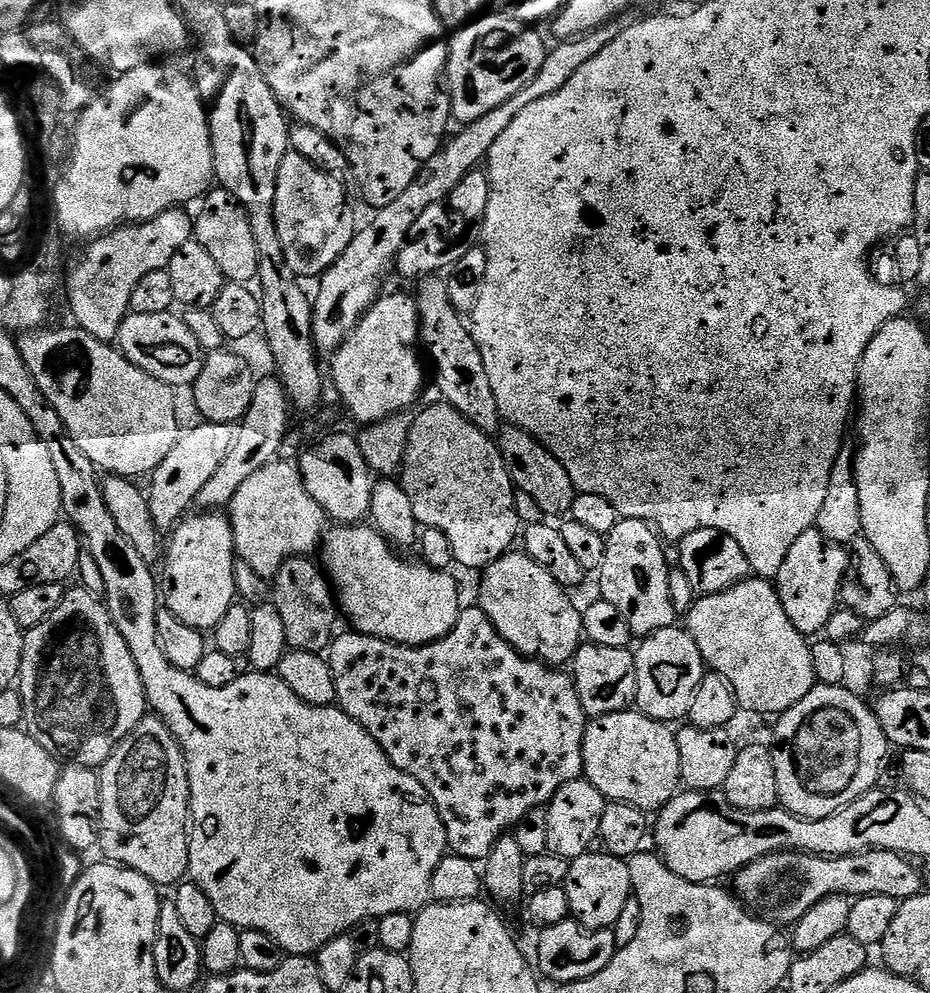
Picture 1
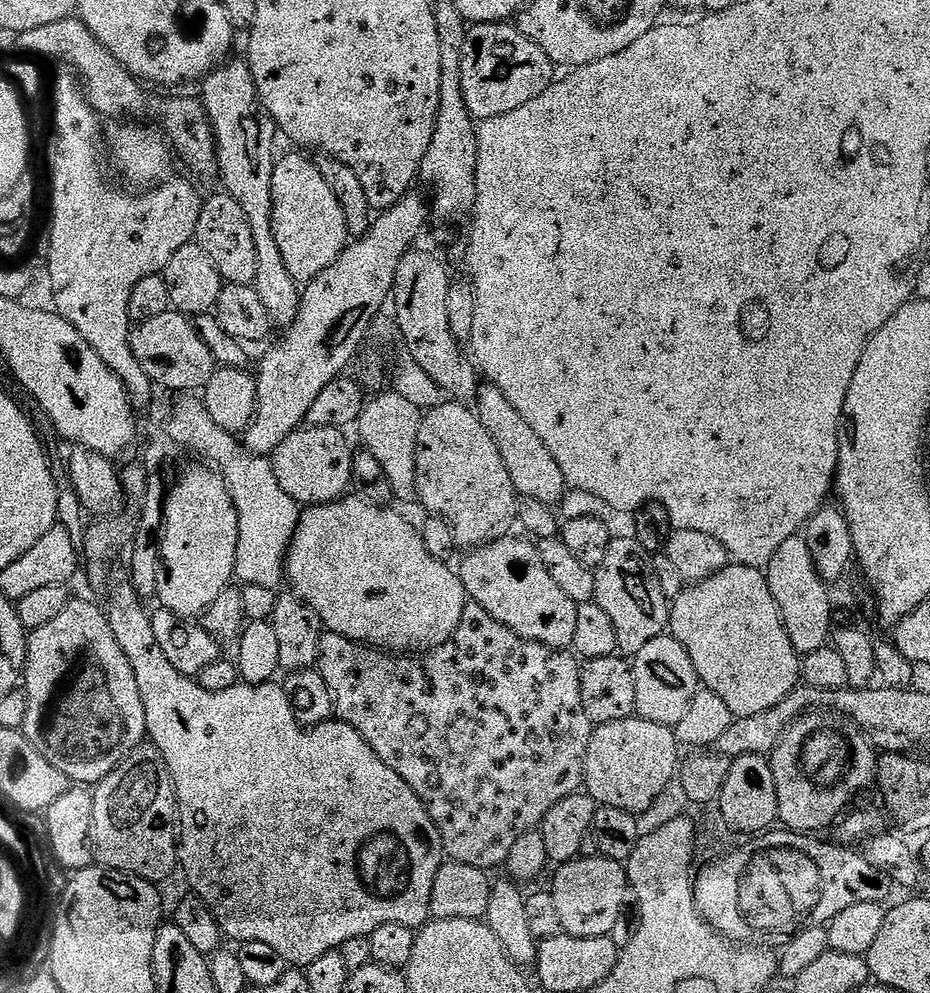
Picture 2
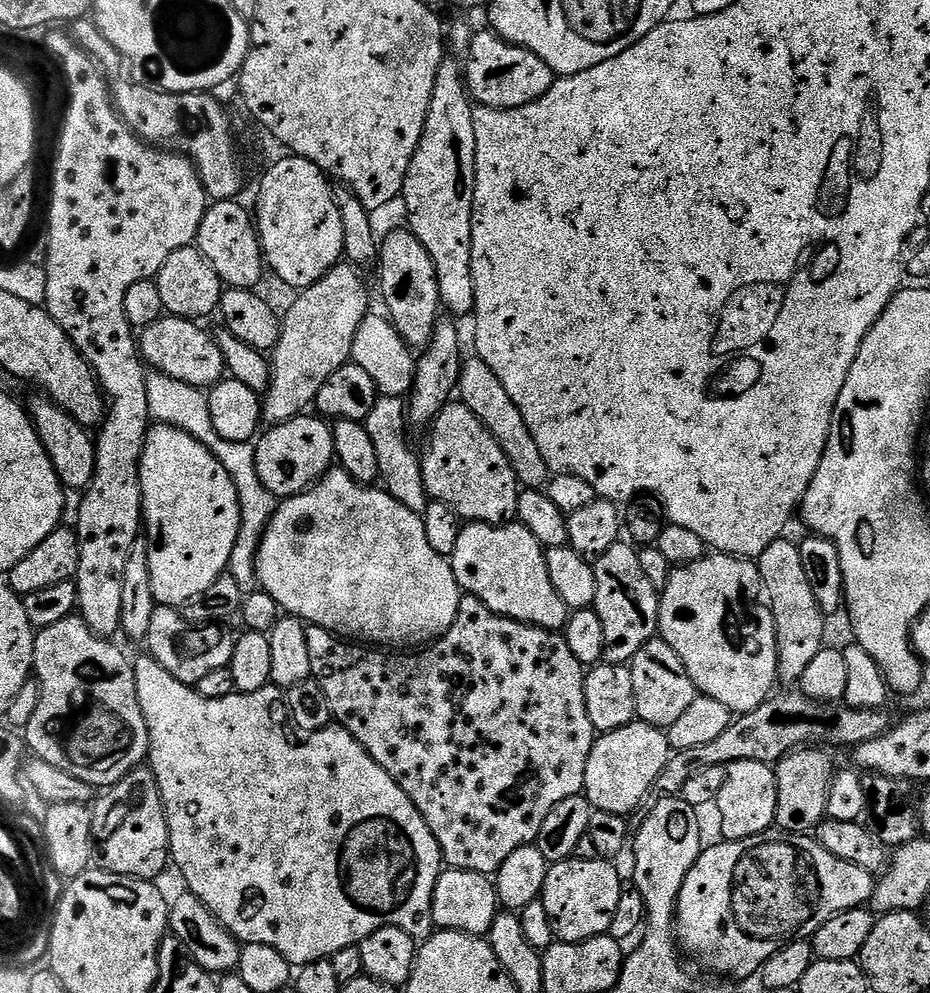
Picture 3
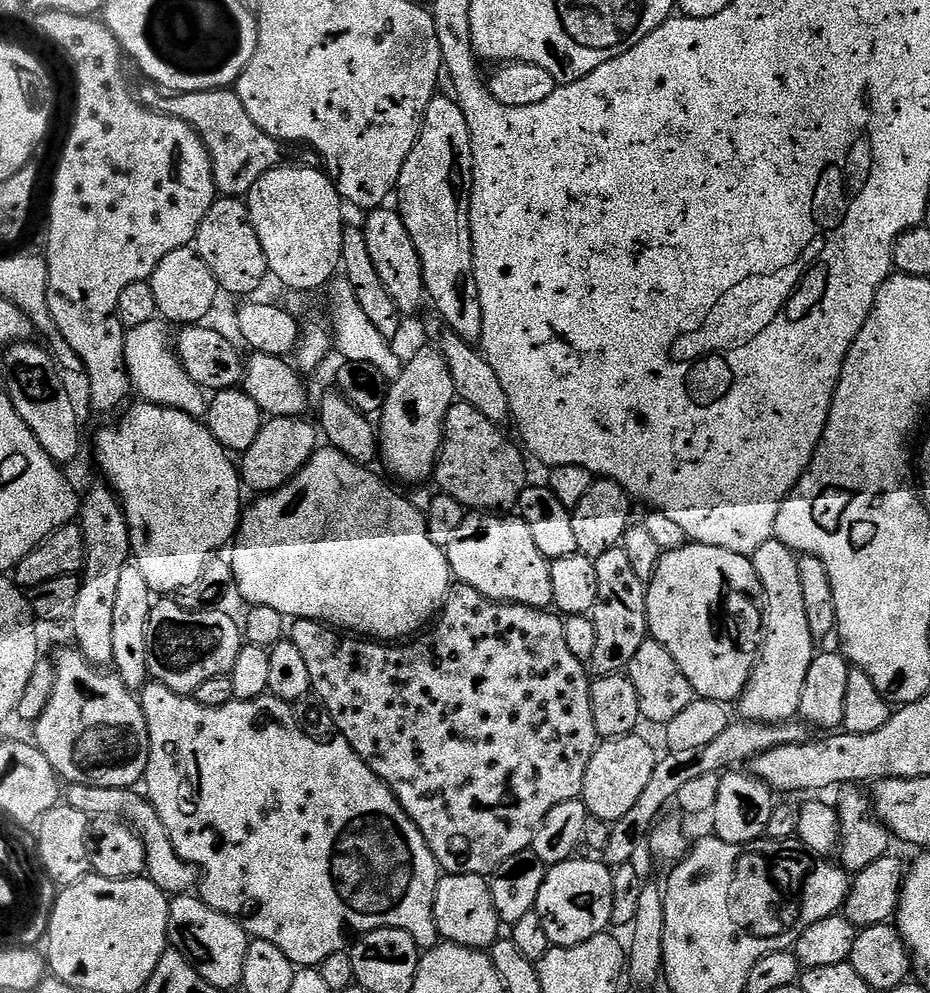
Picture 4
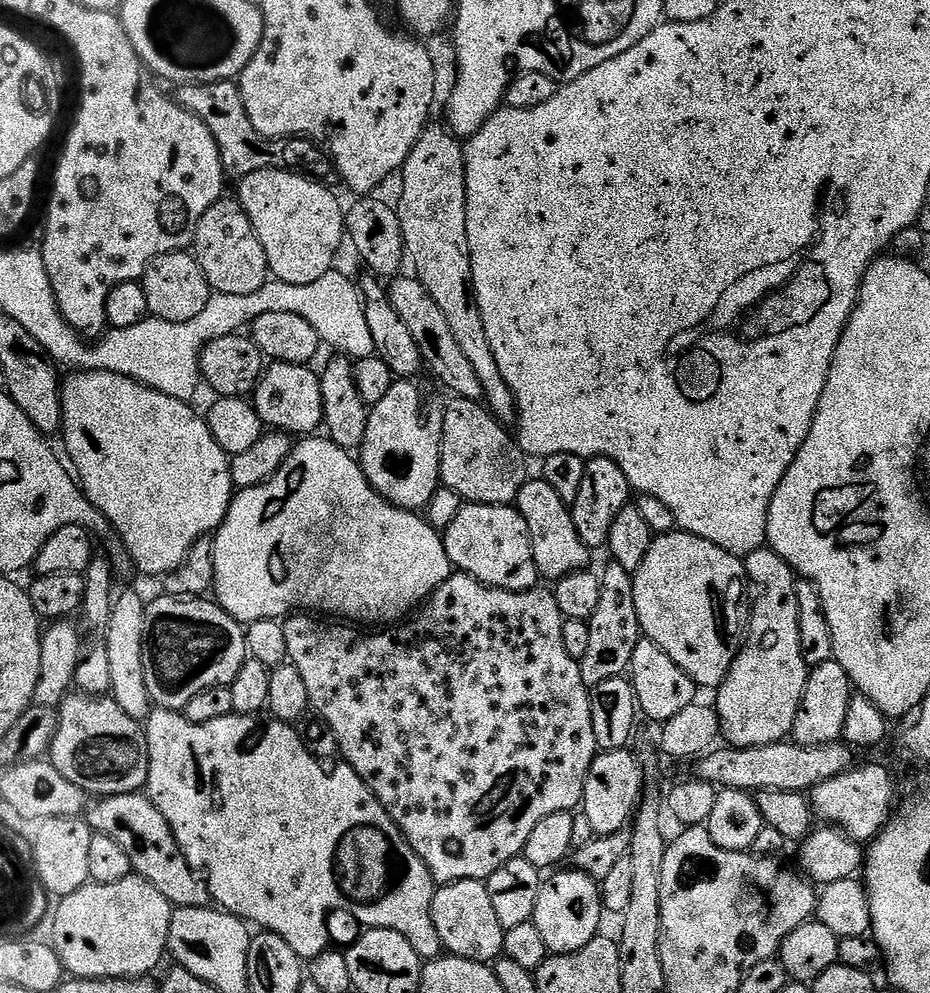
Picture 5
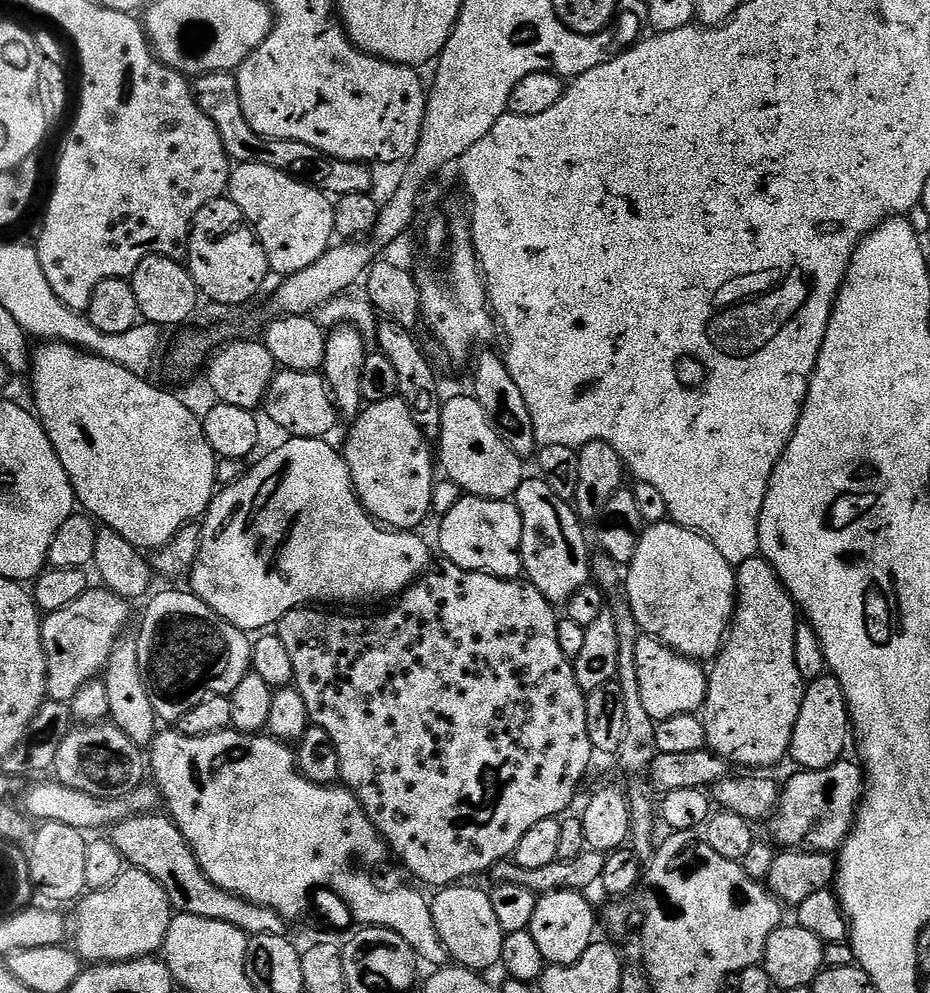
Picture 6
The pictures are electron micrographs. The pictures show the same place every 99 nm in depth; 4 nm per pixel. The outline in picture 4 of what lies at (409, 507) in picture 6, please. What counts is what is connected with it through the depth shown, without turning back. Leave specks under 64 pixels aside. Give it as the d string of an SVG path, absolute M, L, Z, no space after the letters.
M435 346L427 347L418 349L409 360L407 357L400 377L391 381L386 402L378 413L379 463L384 463L393 481L401 480L411 486L435 473L440 446L444 443L446 414L458 400L446 358Z

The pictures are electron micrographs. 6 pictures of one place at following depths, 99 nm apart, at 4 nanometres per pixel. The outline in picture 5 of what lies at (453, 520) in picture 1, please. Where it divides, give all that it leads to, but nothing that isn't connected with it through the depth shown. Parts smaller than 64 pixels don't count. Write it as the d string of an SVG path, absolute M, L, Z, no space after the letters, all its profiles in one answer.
M459 398L449 399L448 405L443 405L442 411L444 413L444 425L442 426L442 442L440 443L440 479L443 487L454 490L459 494L461 501L469 504L507 504L511 505L516 499L516 495L522 490L522 486L529 479L530 473L524 469L524 463L526 463L526 457L524 451L521 450L519 443L514 439L507 427L501 424L487 407L481 401L478 400L461 400Z

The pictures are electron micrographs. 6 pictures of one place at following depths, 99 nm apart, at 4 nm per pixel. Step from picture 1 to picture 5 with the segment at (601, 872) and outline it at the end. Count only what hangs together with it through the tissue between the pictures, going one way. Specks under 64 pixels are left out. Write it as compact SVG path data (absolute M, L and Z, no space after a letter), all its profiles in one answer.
M556 870L543 881L538 894L538 906L534 906L531 921L538 926L549 953L561 956L582 950L586 942L601 935L600 919L606 916L600 897L599 883L585 872Z

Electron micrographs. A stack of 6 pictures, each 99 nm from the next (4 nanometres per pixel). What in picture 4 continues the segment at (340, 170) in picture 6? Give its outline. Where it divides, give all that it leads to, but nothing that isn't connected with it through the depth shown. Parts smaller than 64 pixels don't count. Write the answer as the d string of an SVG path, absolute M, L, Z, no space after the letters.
M216 88L205 92L178 92L169 94L164 90L152 90L142 96L144 107L164 116L173 116L186 122L200 135L210 154L216 191L224 198L244 198L248 191L272 168L285 163L283 143L266 134L246 114L246 106L234 90Z

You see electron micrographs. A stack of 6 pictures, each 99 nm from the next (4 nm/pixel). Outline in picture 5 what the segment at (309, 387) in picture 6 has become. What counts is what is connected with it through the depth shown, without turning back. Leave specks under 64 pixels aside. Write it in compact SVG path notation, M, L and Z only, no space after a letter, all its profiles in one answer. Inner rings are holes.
M272 362L265 367L254 393L256 413L269 429L304 438L323 425L322 386L320 377L307 364ZM317 427L317 428L316 428ZM297 432L297 433L296 433Z

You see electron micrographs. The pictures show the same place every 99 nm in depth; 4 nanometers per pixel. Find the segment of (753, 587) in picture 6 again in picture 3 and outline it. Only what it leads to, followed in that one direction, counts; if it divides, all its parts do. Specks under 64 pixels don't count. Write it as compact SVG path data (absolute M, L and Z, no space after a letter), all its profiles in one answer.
M788 538L770 542L770 546L766 546L764 553L758 557L758 567L762 588L776 627L779 679L799 682L806 666L810 666L810 658L814 658L814 654L818 654L821 648L825 647L824 611L814 598L814 590L810 590L799 547L795 543L791 544Z

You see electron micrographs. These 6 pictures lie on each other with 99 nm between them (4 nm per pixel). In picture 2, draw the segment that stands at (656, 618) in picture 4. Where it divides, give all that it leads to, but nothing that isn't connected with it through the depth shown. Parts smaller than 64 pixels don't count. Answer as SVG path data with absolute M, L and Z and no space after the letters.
M732 562L701 584L685 587L684 593L671 601L668 627L671 636L682 642L686 654L690 654L701 685L718 694L718 698L730 706L733 717L762 714L778 706L801 683L801 653L794 650L790 634L786 634L784 619L780 617L774 594L770 594L767 575L761 569Z

